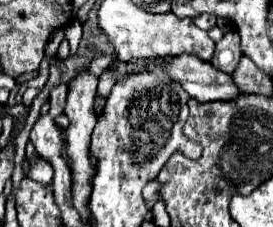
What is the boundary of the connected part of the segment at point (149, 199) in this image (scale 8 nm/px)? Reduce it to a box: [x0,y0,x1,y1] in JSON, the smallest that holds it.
[143,179,157,209]

